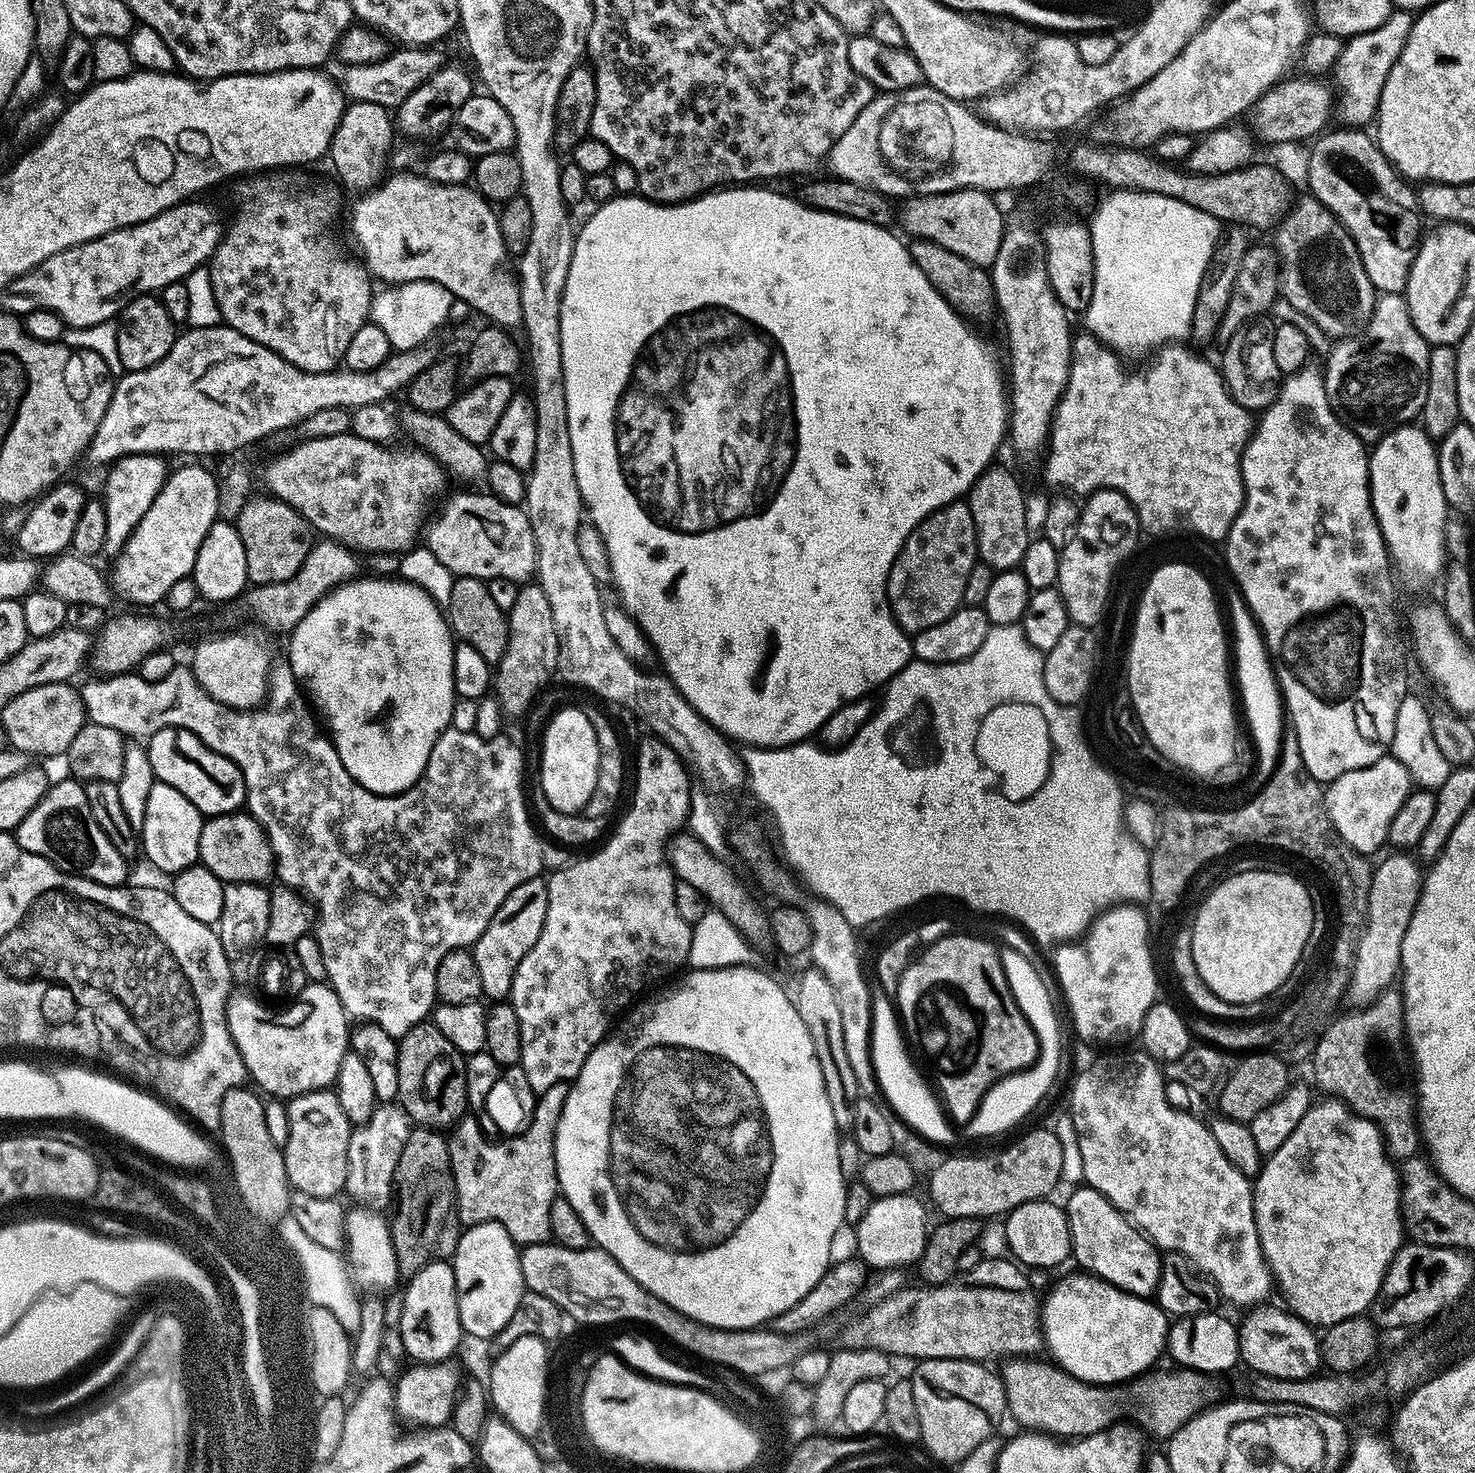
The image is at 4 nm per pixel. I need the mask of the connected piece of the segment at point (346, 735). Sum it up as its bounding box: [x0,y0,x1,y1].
[286,578,458,796]

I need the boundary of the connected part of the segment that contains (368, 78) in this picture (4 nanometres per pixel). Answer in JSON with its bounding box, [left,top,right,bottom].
[342,46,446,110]

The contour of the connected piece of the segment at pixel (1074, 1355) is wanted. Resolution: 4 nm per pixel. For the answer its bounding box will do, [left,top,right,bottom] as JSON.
[1042,1274,1169,1384]

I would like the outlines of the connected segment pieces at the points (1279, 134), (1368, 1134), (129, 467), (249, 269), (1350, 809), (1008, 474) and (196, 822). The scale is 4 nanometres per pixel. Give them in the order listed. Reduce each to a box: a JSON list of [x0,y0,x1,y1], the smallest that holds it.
[[1250,78,1334,145],[1252,1098,1406,1330],[102,454,170,554],[207,170,374,372],[1324,754,1412,856],[966,466,1030,572],[142,782,205,874]]

